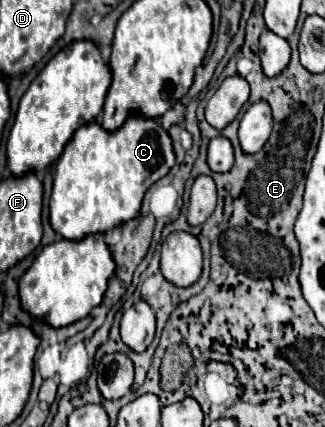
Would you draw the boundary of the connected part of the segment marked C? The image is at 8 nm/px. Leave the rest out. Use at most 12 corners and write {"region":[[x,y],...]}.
{"region":[[158,119],[92,121],[54,169],[52,229],[104,233],[138,215],[176,163]]}

